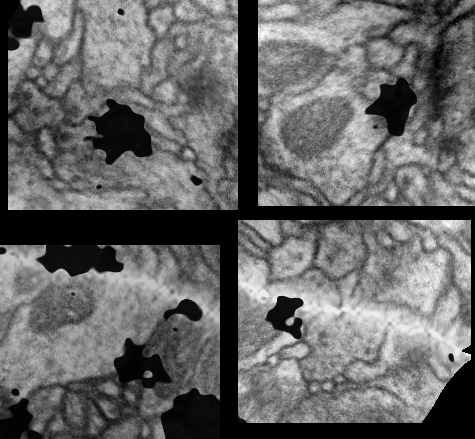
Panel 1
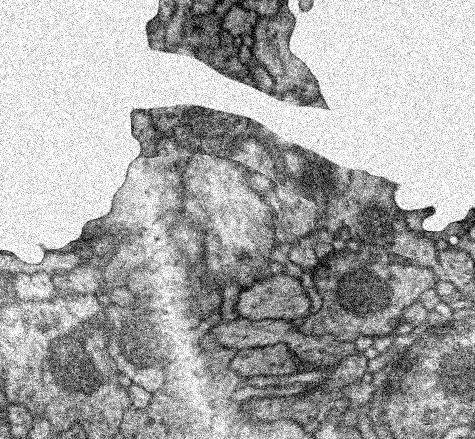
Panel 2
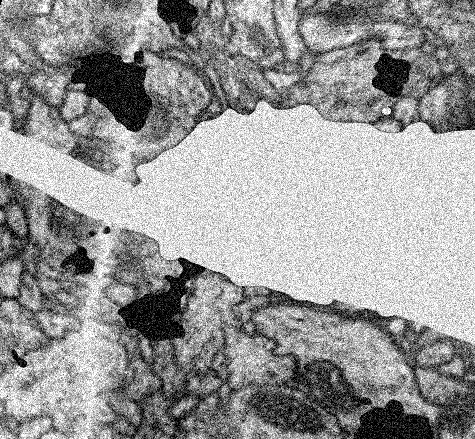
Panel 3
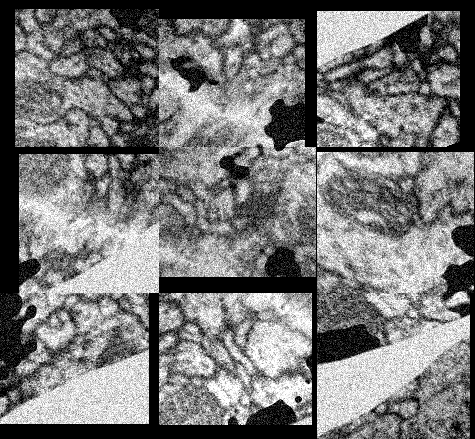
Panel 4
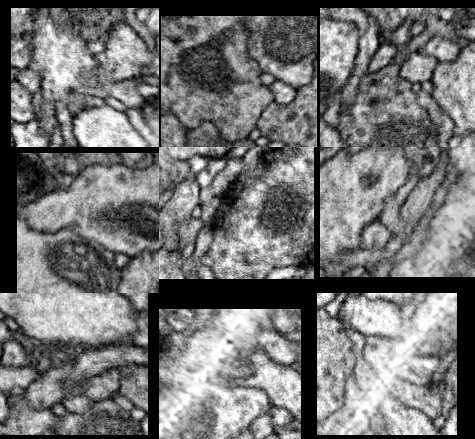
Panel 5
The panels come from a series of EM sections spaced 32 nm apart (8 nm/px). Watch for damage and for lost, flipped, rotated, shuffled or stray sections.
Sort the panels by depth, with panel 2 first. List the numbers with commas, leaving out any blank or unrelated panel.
2, 5, 4, 1, 3

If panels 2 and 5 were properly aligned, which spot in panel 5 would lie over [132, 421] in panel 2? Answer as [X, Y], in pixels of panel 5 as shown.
[271, 116]

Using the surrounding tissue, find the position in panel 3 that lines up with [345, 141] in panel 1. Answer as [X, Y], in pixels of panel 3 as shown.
[153, 83]

